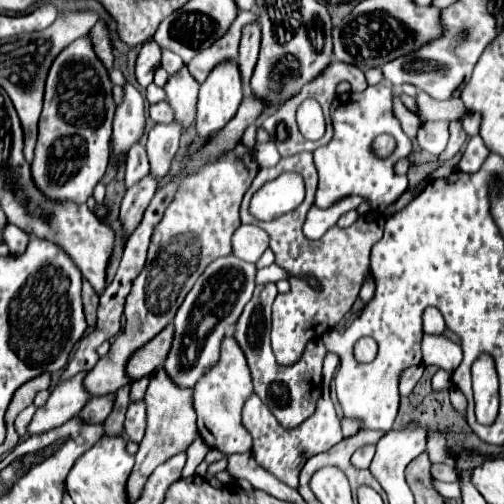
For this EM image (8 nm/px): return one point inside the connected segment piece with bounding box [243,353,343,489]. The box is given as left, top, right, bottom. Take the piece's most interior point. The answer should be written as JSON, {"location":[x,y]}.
{"location":[282,452]}

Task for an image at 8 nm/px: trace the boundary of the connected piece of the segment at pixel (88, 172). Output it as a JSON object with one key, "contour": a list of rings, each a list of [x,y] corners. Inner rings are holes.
{"contour":[[[87,35],[63,49],[51,65],[45,87],[45,105],[39,119],[35,159],[31,163],[33,183],[47,199],[81,205],[105,175],[109,165],[111,121],[117,107],[111,87],[107,69],[95,59]]]}

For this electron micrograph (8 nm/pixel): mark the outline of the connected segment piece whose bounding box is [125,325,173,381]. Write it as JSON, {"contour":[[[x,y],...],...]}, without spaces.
{"contour":[[[167,325],[155,339],[151,339],[151,343],[147,343],[145,347],[139,347],[127,361],[127,377],[131,377],[133,381],[151,375],[167,357],[167,351],[171,349],[171,335],[173,335],[173,327]]]}

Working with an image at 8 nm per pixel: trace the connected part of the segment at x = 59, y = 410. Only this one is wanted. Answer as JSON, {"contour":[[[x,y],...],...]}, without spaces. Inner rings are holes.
{"contour":[[[77,375],[67,383],[59,383],[47,403],[35,411],[31,423],[27,425],[27,435],[47,433],[73,419],[87,403],[87,397],[87,391],[83,391],[83,375]]]}

